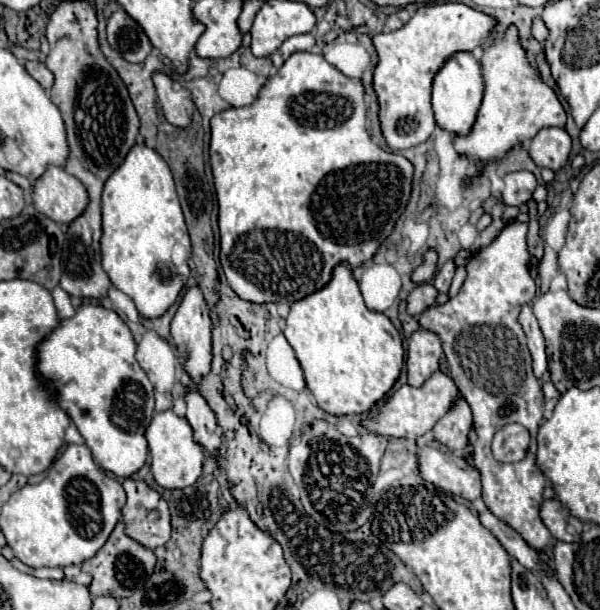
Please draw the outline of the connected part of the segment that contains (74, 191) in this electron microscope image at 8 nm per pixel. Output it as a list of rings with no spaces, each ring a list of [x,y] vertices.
[[[49,165],[31,189],[33,207],[55,223],[71,223],[87,207],[87,191],[83,183],[69,175],[63,167]]]

